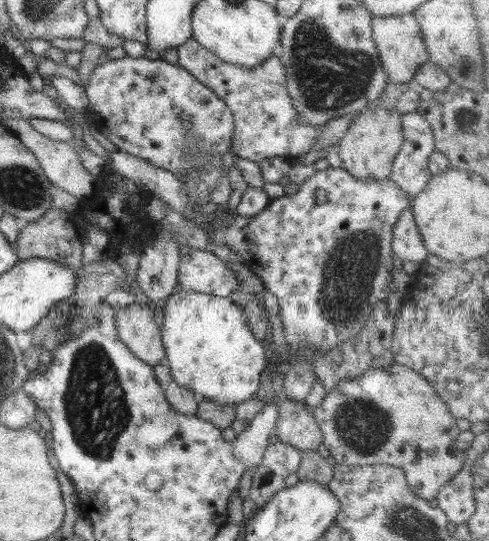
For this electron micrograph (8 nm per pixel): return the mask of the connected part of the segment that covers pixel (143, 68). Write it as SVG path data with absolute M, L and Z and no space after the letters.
M128 55L120 59L110 59L97 65L92 71L85 92L88 97L85 114L97 128L98 135L110 147L140 157L158 168L174 173L178 178L188 169L200 171L202 153L223 155L232 146L233 117L224 100L196 80L184 67L168 63L164 58L152 60Z

